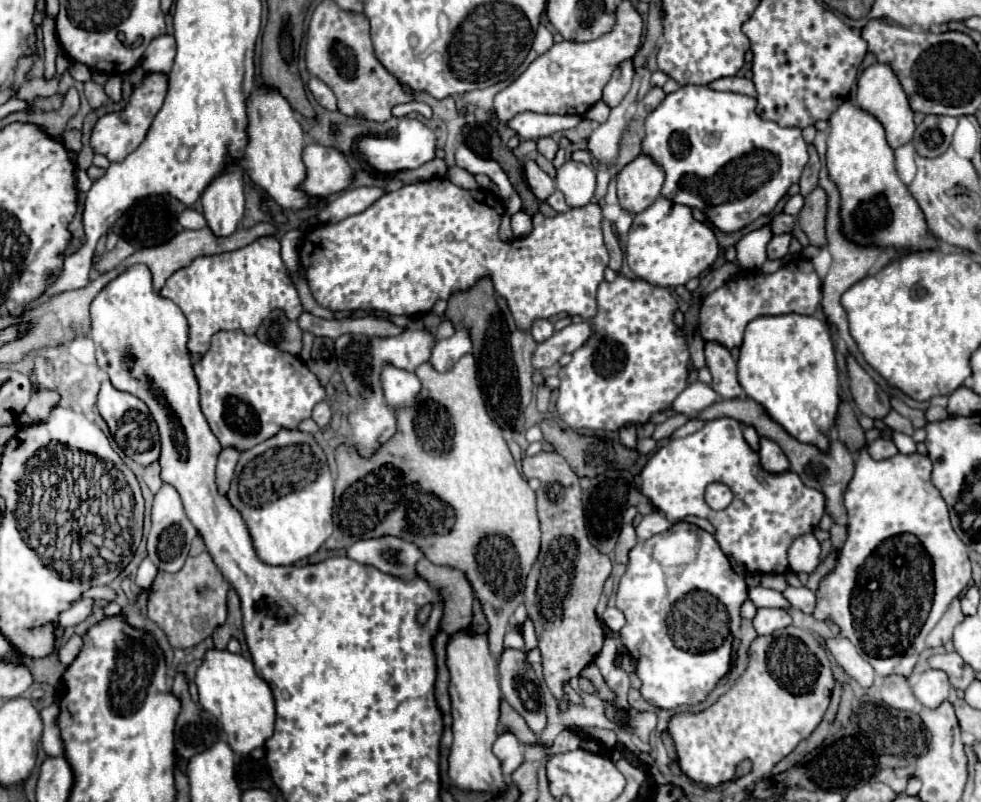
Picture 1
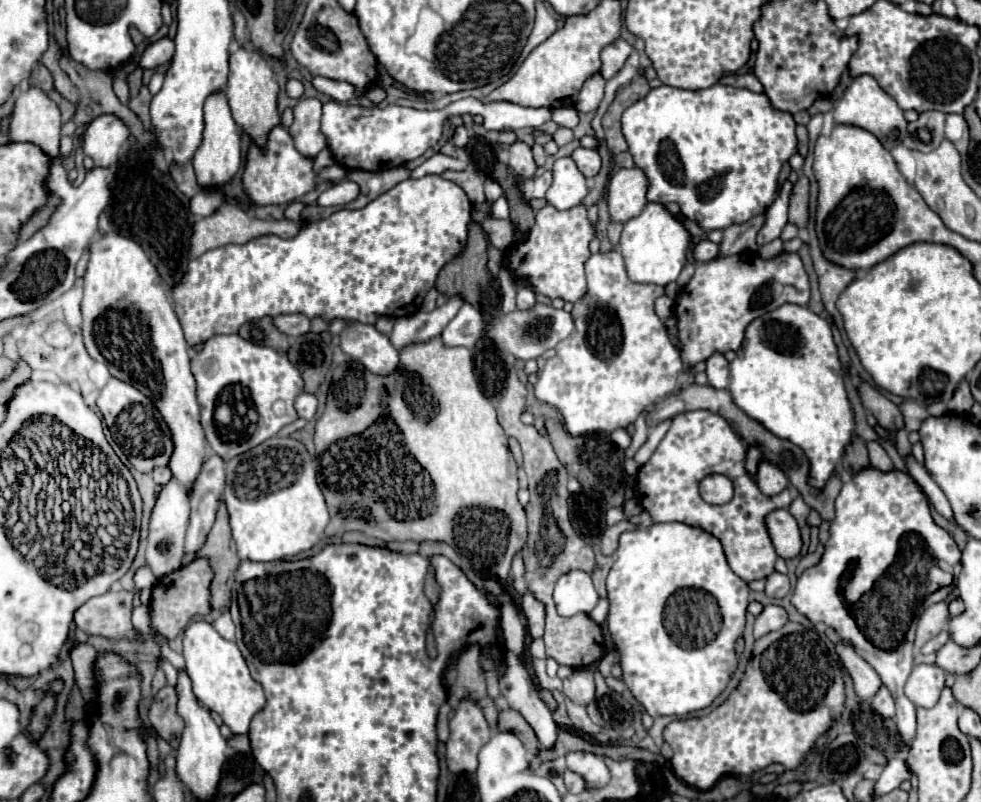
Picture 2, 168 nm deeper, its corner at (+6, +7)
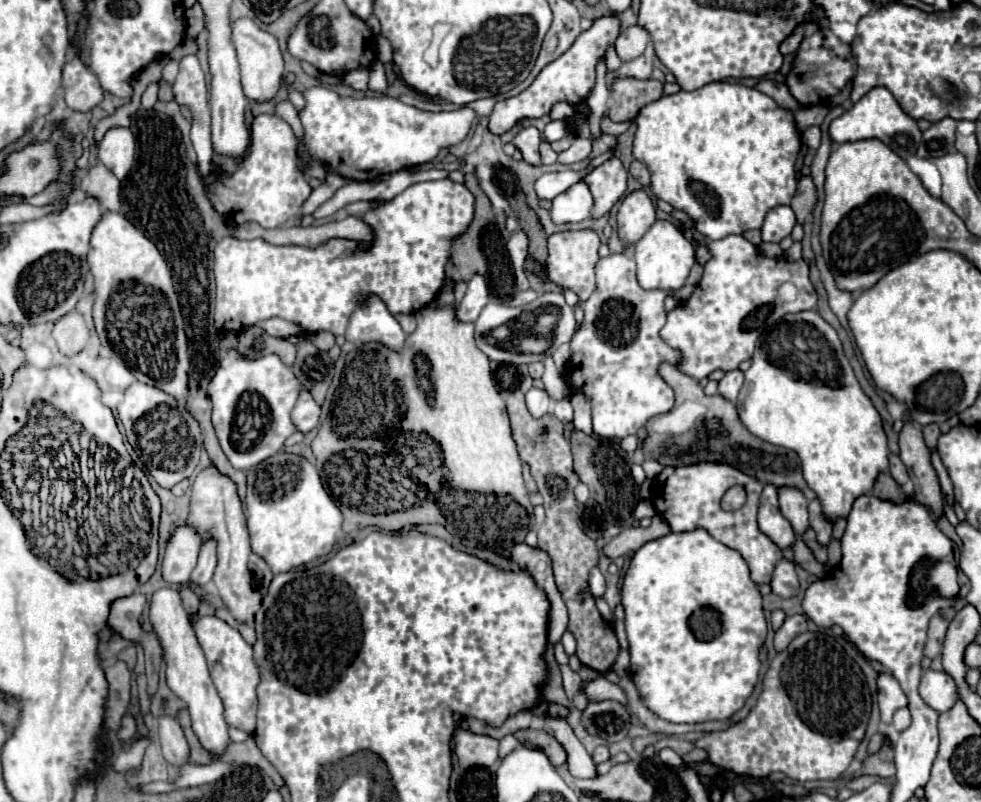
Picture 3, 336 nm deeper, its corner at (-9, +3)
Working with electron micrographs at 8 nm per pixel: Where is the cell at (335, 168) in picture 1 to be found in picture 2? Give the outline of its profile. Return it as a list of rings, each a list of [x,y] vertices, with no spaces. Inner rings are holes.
[[[277,126],[269,132],[269,146],[261,152],[251,144],[247,154],[247,166],[243,172],[243,188],[255,204],[285,204],[301,198],[317,186],[317,174],[313,172],[313,158],[307,158],[297,152],[293,136],[283,126]]]

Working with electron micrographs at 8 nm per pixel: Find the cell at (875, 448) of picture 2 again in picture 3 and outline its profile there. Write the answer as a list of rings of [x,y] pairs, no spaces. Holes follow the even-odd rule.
[[[890,454],[890,476],[902,486],[908,482],[908,472],[906,466],[902,464],[902,460],[896,454]]]

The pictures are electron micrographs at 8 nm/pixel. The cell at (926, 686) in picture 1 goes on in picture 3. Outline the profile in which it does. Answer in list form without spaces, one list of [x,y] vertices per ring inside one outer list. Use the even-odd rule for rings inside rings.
[[[926,670],[920,680],[920,696],[922,700],[934,708],[936,712],[946,712],[958,700],[956,686],[946,672]]]

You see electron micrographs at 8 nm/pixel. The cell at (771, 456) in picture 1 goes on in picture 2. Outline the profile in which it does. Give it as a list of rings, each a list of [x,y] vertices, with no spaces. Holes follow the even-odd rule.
[[[761,460],[759,468],[757,468],[755,480],[757,480],[759,490],[761,490],[763,494],[767,494],[767,496],[775,496],[775,494],[779,494],[783,488],[789,486],[789,480],[787,480],[787,476],[781,472],[781,468],[779,468],[777,464],[769,462],[769,460]]]

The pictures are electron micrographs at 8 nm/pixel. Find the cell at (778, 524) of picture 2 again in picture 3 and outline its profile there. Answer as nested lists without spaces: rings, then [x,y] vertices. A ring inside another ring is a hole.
[[[764,486],[764,492],[760,496],[758,528],[780,548],[788,548],[796,540],[790,522],[782,516],[778,508],[778,490],[774,486]]]

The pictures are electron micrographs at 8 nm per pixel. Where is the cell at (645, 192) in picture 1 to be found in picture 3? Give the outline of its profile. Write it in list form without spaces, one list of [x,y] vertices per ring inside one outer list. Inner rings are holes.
[[[644,192],[628,194],[618,210],[618,238],[624,244],[636,244],[656,222],[654,200]]]

